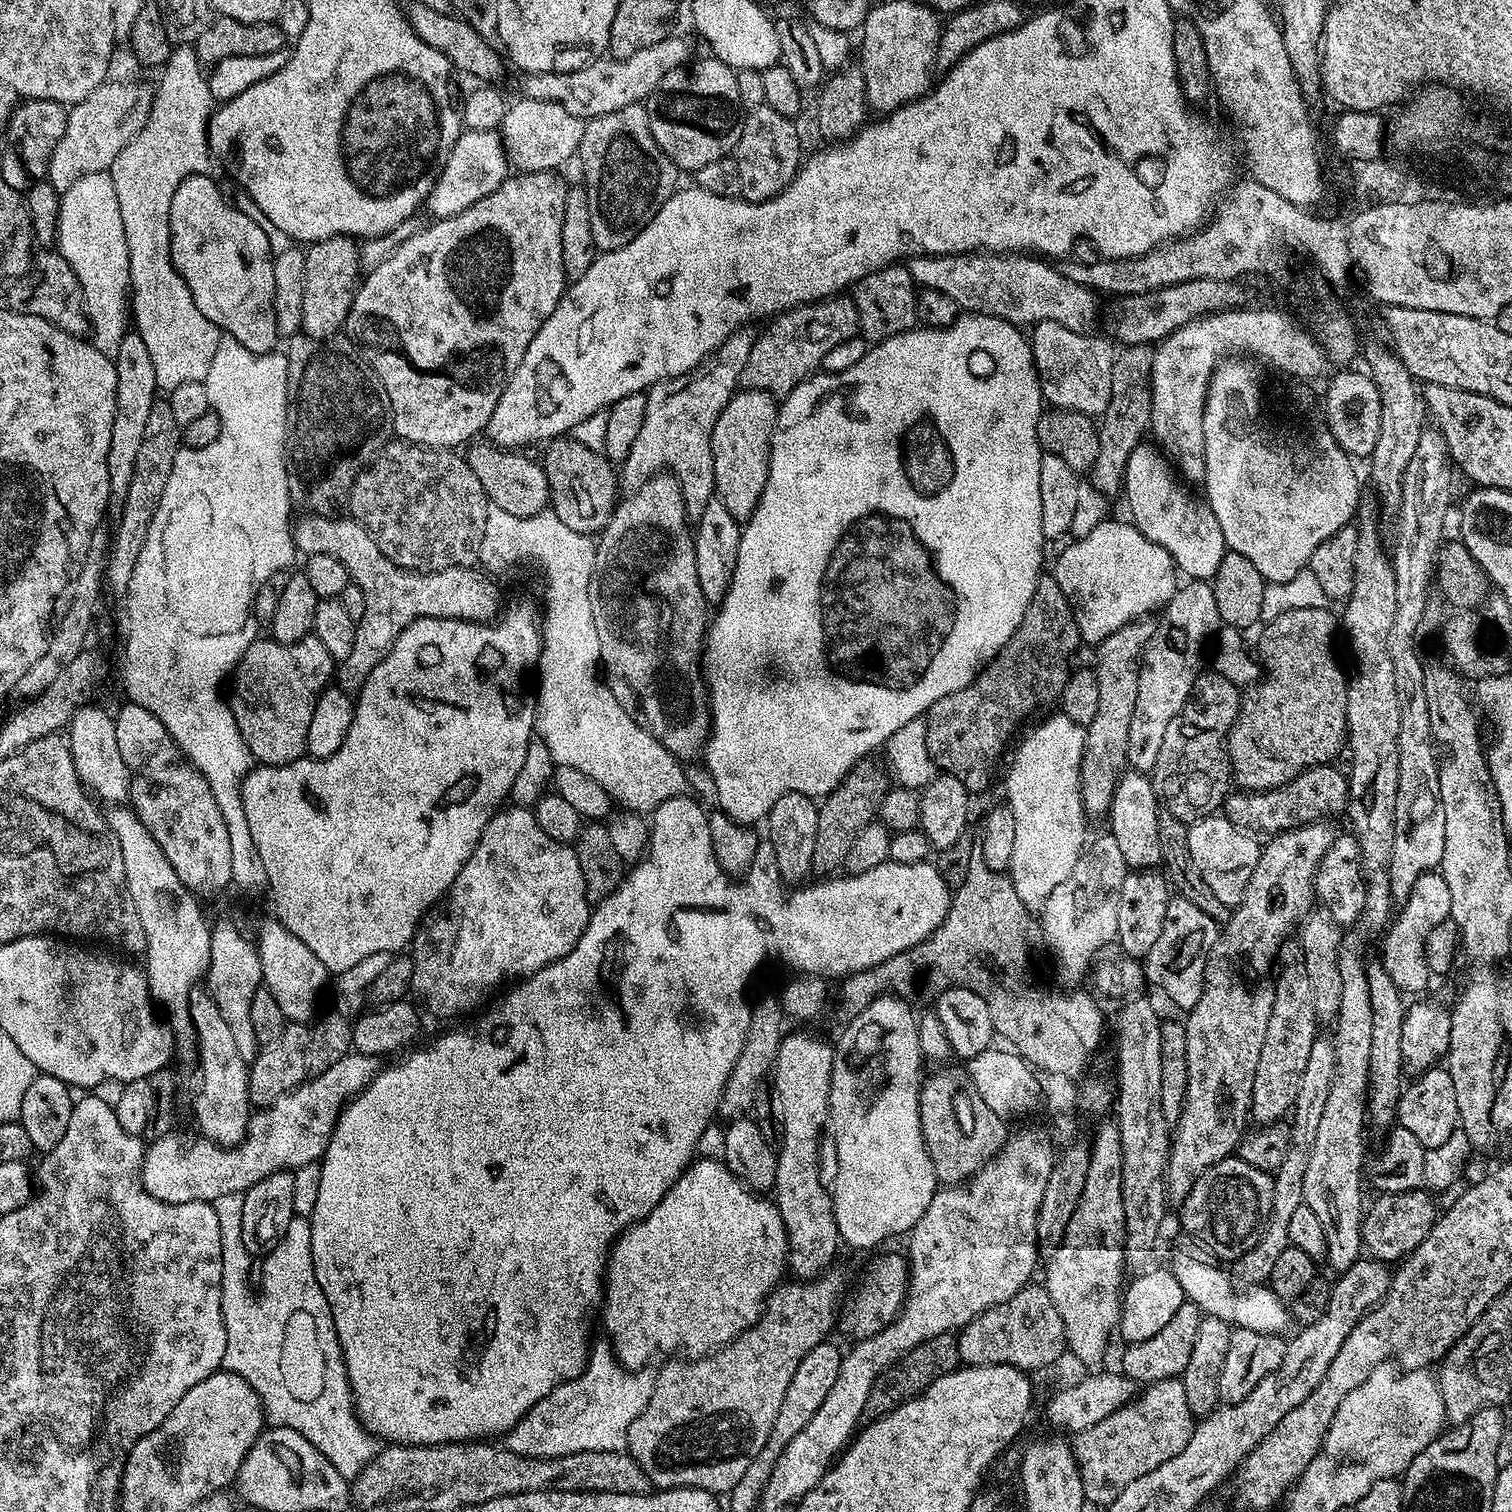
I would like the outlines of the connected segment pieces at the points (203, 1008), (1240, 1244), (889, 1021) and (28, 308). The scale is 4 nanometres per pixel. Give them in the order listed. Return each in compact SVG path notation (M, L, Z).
M197 995L188 1009L196 1031L196 1059L200 1068L200 1085L196 1088L196 1101L192 1104L196 1111L196 1124L200 1127L199 1135L205 1140L213 1140L221 1148L232 1148L244 1141L248 1120L254 1111L248 1098L250 1064L242 1058L242 1054L238 1054L238 1045L230 1035L230 1026L226 1026L211 996Z
M1238 1158L1212 1164L1197 1178L1188 1197L1179 1205L1180 1224L1217 1261L1234 1261L1260 1241L1272 1213L1274 1186L1275 1179L1269 1173Z
M894 995L880 996L870 1006L851 1017L840 1041L835 1041L832 1081L828 1099L830 1136L836 1143L836 1181L831 1181L830 1195L834 1222L845 1245L872 1248L891 1236L903 1237L926 1214L926 1206L938 1191L934 1162L926 1150L920 1125L920 1064L922 1057L916 1029L917 1013L907 1000Z
M59 251L44 252L35 257L34 267L7 285L7 307L13 312L30 314L38 318L46 318L54 326L66 330L71 336L87 337L90 332L88 313L84 311L84 295L82 286L66 258L62 258Z

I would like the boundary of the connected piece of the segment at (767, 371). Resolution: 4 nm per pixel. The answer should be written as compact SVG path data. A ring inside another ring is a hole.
M829 298L815 304L803 304L801 308L790 308L779 313L769 324L772 325L764 333L761 331L757 335L750 358L746 358L740 383L744 388L760 388L777 398L789 396L794 386L820 368L822 358L826 358L829 350L860 330L858 310L848 298Z

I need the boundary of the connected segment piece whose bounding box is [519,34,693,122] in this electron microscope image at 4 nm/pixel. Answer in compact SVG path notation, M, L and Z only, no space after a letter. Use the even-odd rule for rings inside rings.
M669 34L662 42L654 42L654 46L646 46L646 50L638 50L638 54L630 54L625 60L597 58L573 72L525 72L519 77L524 91L521 93L529 100L554 102L587 122L602 114L614 114L614 110L622 110L622 106L647 101L670 70L689 63L691 52L686 37Z

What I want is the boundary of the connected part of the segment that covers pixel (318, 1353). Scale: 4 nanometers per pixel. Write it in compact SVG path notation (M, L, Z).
M303 1214L293 1216L290 1230L286 1230L282 1242L278 1242L278 1246L263 1257L262 1264L264 1273L260 1276L260 1297L256 1297L255 1291L250 1288L240 1288L240 1284L232 1284L232 1288L228 1288L228 1280L236 1280L240 1272L248 1272L240 1268L240 1260L236 1260L236 1256L228 1260L228 1268L222 1268L222 1318L226 1322L223 1367L238 1374L255 1390L264 1409L265 1421L271 1427L298 1430L306 1442L318 1446L318 1450L330 1458L330 1466L334 1466L338 1474L351 1482L376 1457L378 1440L366 1431L356 1417L356 1403L352 1401L352 1387L346 1374L338 1334L334 1330L330 1302L326 1302L326 1294L322 1286L318 1286L318 1278L314 1274L311 1219Z

